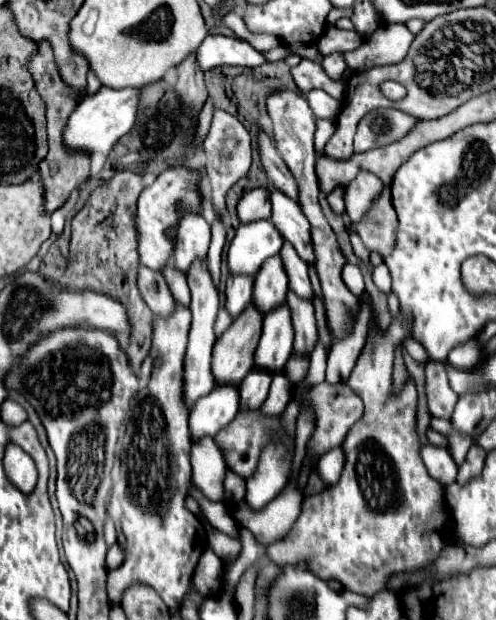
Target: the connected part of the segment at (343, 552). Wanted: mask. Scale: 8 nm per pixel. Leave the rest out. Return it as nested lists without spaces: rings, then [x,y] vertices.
[[[399,311],[387,331],[375,329],[363,347],[347,385],[363,399],[365,415],[349,429],[343,449],[347,463],[339,483],[325,491],[303,499],[301,513],[291,531],[267,547],[267,557],[277,565],[303,563],[307,569],[323,579],[337,579],[353,593],[371,597],[387,589],[387,581],[399,573],[419,573],[433,565],[445,545],[453,541],[451,513],[445,503],[445,487],[435,481],[421,459],[421,441],[417,435],[417,389],[413,379],[405,383],[401,395],[391,395],[391,373],[397,347],[411,337],[411,319]]]

